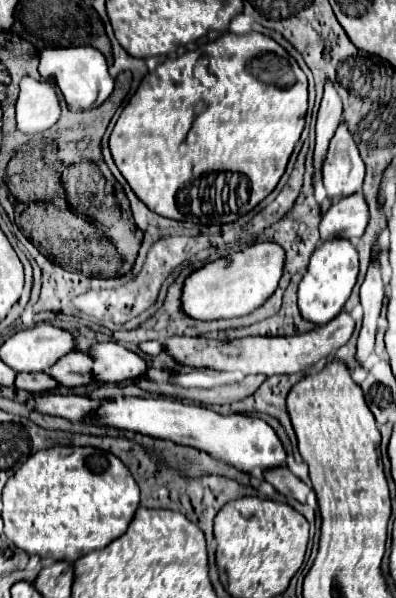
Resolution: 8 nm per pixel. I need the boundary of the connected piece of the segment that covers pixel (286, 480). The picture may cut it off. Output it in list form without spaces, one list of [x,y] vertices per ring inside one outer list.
[[[277,467],[277,469],[267,469],[265,471],[265,481],[271,483],[279,493],[283,493],[285,497],[291,497],[299,503],[307,501],[307,495],[311,493],[311,487],[305,485],[303,481],[299,481],[289,469],[285,467]]]

